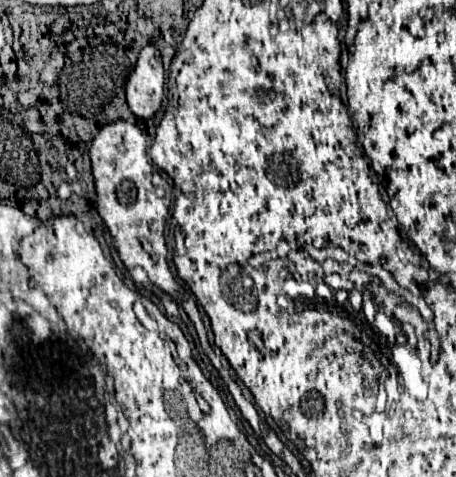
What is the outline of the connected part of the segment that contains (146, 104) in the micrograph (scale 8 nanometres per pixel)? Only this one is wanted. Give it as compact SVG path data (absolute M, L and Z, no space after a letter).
M152 44L144 46L136 68L126 82L128 108L142 120L150 120L158 112L164 96L164 70L160 68L160 62L154 66L154 58L158 58L156 48Z

